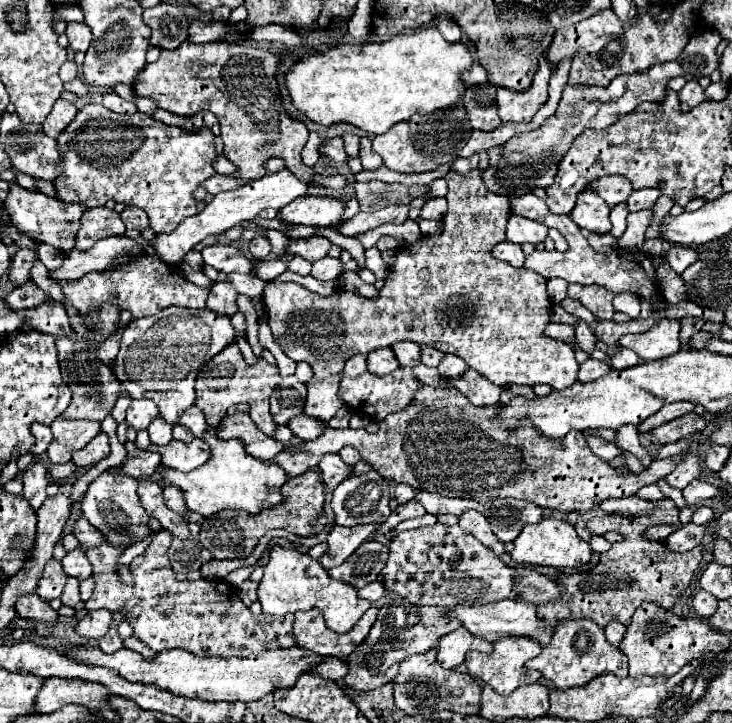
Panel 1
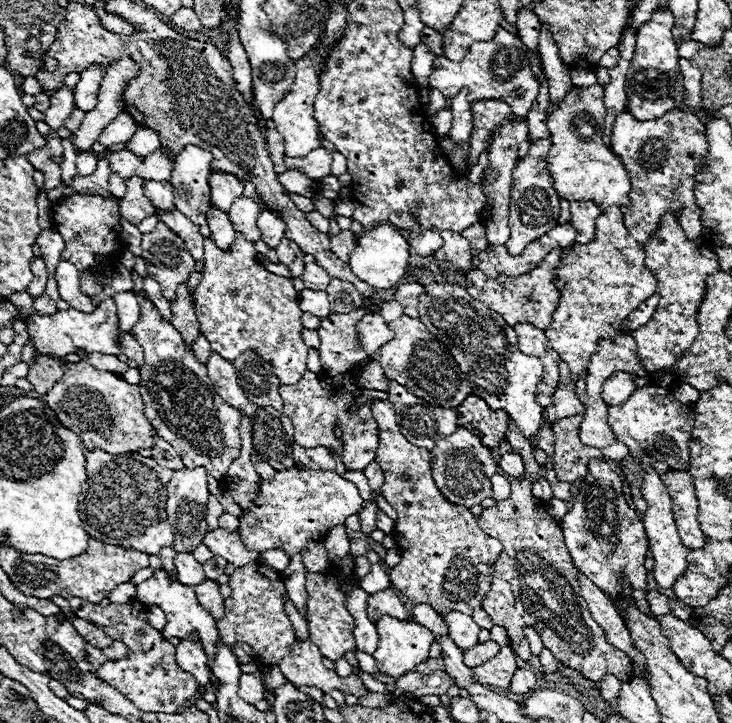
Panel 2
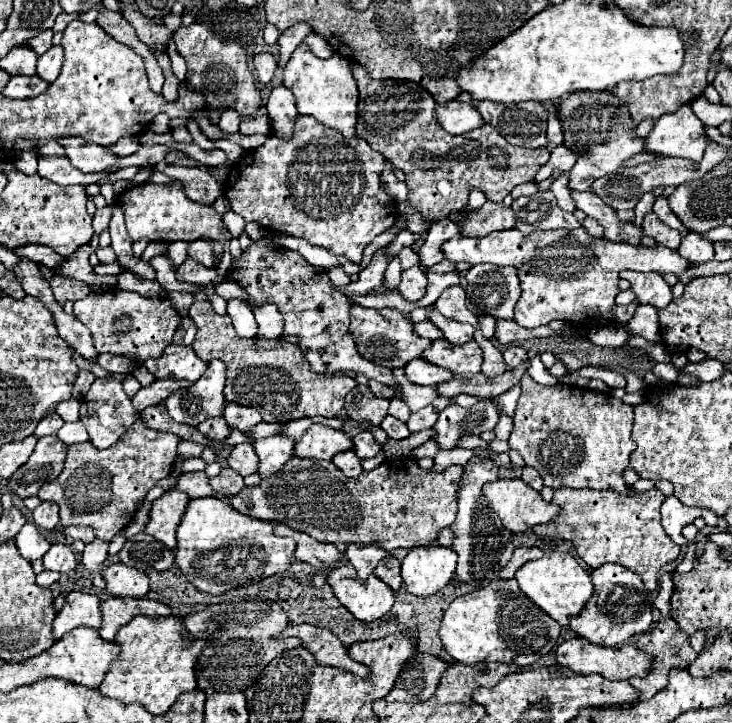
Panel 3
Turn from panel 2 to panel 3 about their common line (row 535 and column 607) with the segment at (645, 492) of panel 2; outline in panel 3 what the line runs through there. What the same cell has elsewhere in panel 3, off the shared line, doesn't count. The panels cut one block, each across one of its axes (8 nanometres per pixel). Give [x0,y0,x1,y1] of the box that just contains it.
[556,636,654,680]

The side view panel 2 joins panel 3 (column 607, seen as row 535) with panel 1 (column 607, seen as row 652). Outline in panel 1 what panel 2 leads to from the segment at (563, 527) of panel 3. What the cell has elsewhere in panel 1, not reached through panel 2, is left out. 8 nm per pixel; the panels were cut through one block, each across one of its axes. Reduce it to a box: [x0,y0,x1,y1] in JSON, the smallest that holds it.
[538,498,702,628]

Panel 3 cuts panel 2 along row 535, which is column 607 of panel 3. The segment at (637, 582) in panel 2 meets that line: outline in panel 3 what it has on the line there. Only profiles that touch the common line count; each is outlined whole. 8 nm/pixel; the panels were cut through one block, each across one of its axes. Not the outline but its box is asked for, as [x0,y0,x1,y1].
[570,564,652,646]

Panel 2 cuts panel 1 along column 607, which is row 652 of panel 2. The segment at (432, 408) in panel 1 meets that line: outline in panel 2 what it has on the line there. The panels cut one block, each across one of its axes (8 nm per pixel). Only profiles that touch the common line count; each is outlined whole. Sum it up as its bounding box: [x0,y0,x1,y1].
[464,640,500,668]

